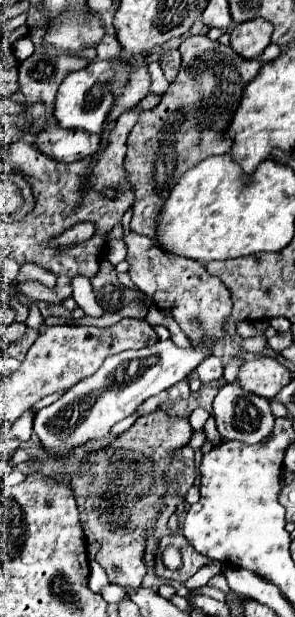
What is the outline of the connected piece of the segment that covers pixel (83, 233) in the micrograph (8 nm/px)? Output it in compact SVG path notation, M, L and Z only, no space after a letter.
M79 223L75 227L67 229L65 233L61 233L57 239L52 239L50 243L52 247L71 245L71 243L79 243L79 241L89 239L93 233L95 233L93 223Z

